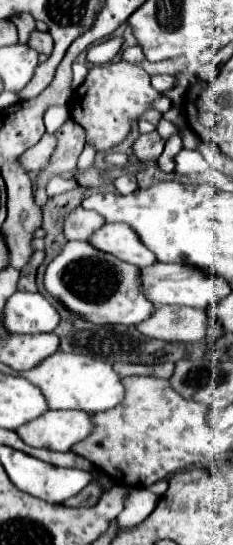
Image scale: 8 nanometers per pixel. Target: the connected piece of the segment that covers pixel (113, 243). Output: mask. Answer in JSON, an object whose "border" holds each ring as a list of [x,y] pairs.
{"border":[[[107,223],[103,229],[97,229],[89,239],[89,245],[103,253],[111,253],[121,261],[133,263],[139,269],[155,263],[155,255],[141,243],[141,239],[133,233],[133,229],[125,223]]]}

